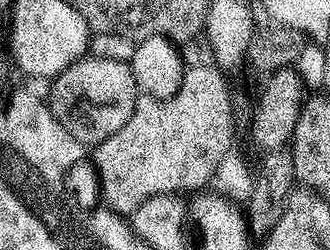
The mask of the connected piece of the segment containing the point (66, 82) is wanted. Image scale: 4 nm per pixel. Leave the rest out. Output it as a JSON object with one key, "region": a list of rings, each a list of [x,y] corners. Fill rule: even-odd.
{"region":[[[94,57],[78,59],[69,69],[62,71],[57,78],[50,80],[51,99],[49,95],[49,106],[53,117],[77,137],[84,145],[98,145],[129,117],[133,117],[133,109],[141,94],[138,85],[133,81],[130,63],[121,61],[105,61]]]}

